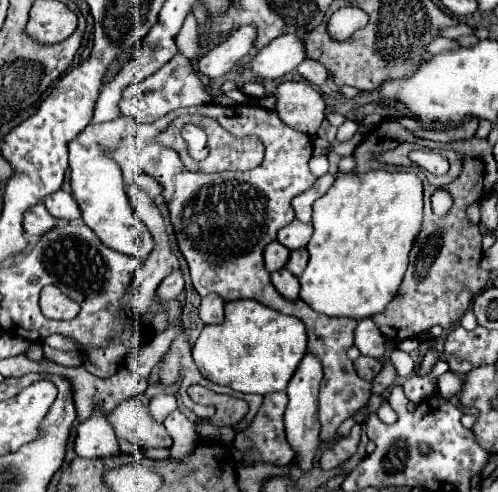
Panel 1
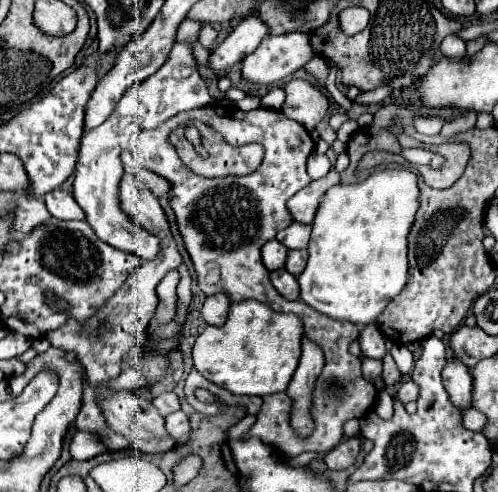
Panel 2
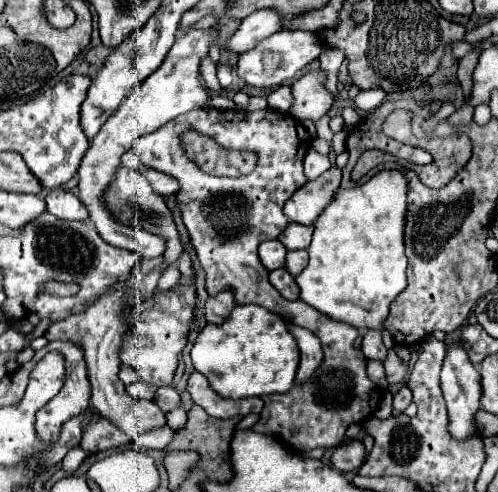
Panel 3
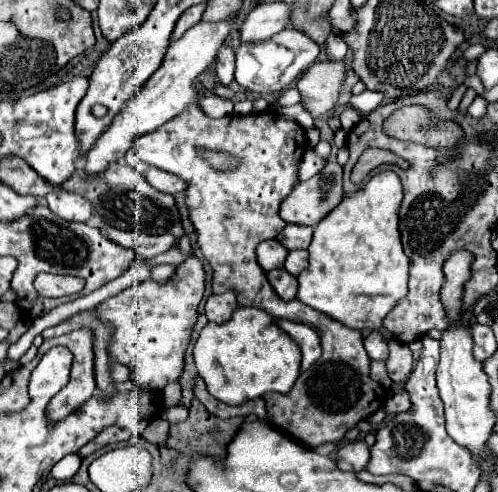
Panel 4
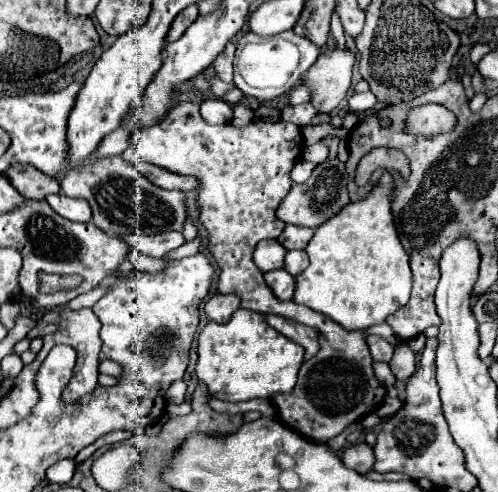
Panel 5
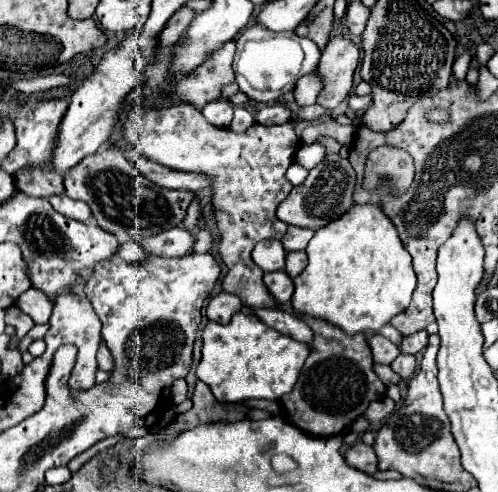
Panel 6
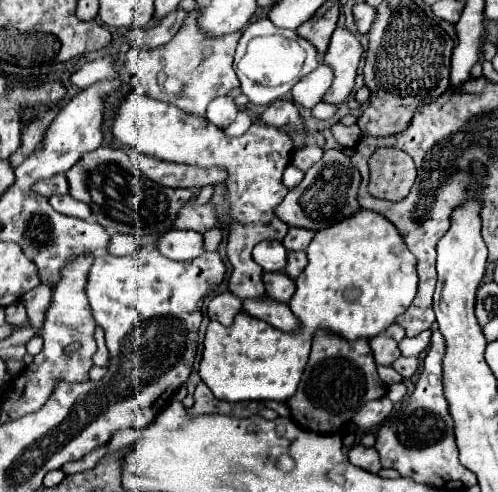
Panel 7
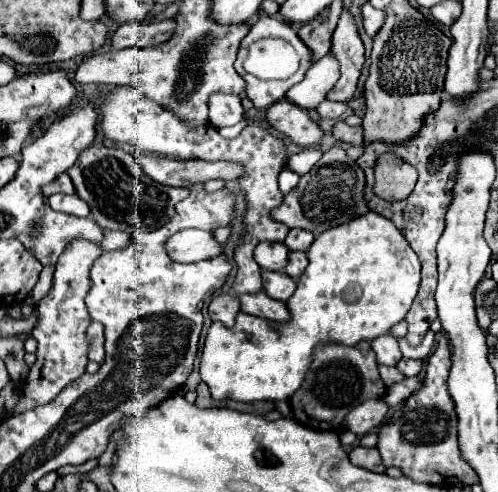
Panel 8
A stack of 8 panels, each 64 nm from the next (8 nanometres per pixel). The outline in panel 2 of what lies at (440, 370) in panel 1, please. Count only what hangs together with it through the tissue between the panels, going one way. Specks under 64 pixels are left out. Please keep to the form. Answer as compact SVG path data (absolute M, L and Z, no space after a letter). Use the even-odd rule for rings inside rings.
M412 380L404 382L404 384L400 386L400 390L398 390L398 396L400 396L400 400L402 400L402 402L418 400L418 386L416 386Z

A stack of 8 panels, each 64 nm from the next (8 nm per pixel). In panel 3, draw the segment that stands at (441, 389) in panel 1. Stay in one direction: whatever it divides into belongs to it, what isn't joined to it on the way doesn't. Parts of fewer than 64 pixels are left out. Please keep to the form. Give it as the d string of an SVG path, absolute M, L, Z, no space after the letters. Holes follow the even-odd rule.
M454 344L448 348L444 366L440 372L440 386L444 392L444 400L450 412L450 426L448 430L456 438L468 438L470 434L476 434L476 424L474 424L474 414L480 408L480 374L474 368L474 364L468 360L468 354L460 348L460 344Z

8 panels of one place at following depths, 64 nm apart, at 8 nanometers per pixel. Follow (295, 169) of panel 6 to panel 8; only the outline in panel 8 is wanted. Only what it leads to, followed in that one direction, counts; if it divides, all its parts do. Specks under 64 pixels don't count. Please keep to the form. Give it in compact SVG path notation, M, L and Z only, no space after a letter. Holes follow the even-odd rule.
M284 168L282 172L280 172L280 190L286 194L286 192L290 192L292 188L296 188L296 184L298 184L298 180L300 180L300 176L296 174L296 172L290 172L288 168Z

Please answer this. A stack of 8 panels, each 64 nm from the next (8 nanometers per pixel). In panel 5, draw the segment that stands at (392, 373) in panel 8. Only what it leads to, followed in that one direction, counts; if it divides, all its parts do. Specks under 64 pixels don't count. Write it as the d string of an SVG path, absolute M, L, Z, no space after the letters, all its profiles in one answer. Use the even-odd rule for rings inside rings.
M374 362L374 374L376 374L376 378L378 378L386 388L390 388L390 386L396 382L396 378L392 376L392 370L390 370L388 364L384 364L384 362Z

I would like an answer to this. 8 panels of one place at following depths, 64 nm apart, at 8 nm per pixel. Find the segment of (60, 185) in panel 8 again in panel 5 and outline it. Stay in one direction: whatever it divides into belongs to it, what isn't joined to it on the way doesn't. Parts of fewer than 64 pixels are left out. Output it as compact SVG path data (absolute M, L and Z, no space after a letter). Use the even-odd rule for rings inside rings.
M12 164L4 172L4 176L22 196L28 196L32 200L44 200L48 194L60 192L60 182L56 178L44 176L30 164Z

